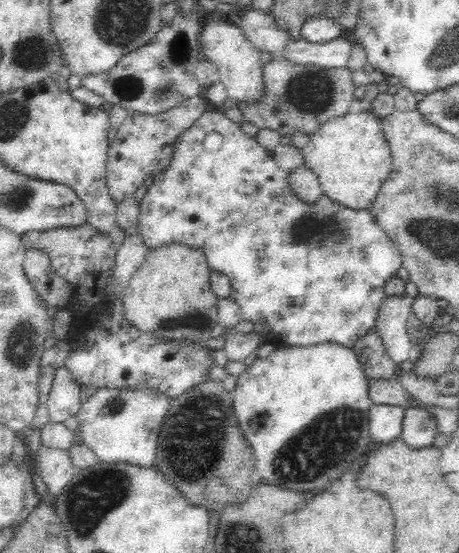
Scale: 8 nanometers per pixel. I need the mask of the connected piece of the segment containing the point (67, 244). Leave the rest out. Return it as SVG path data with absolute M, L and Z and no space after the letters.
M85 221L75 226L27 232L21 240L27 250L34 248L48 256L51 268L70 290L70 298L62 307L69 308L73 313L73 328L69 332L71 352L65 358L64 368L75 382L93 386L96 390L146 388L174 399L192 386L209 380L209 374L215 368L214 350L209 345L203 345L199 339L165 338L155 331L139 329L126 318L124 291L118 297L111 297L118 248L107 231L101 231Z

